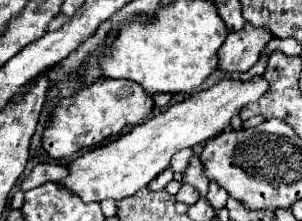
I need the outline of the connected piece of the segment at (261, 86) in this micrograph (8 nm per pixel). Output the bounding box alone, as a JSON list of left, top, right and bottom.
[59,75,269,203]

